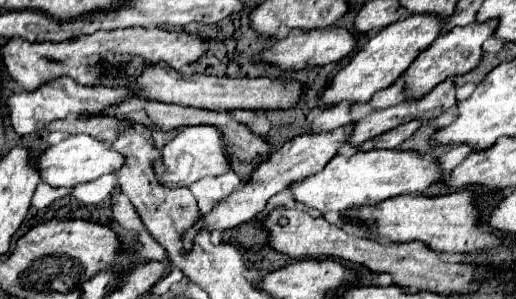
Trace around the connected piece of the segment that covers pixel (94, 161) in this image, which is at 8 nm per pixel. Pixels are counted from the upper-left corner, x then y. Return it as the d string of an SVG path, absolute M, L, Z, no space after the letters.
M76 134L76 136L70 136L70 138L62 140L56 146L50 146L50 148L42 150L34 158L34 168L38 170L40 180L46 182L48 186L74 188L76 184L90 182L90 180L96 180L104 174L116 172L122 166L122 162L124 162L124 158L116 150L106 146L104 142L100 142L92 136L86 136L86 134Z

